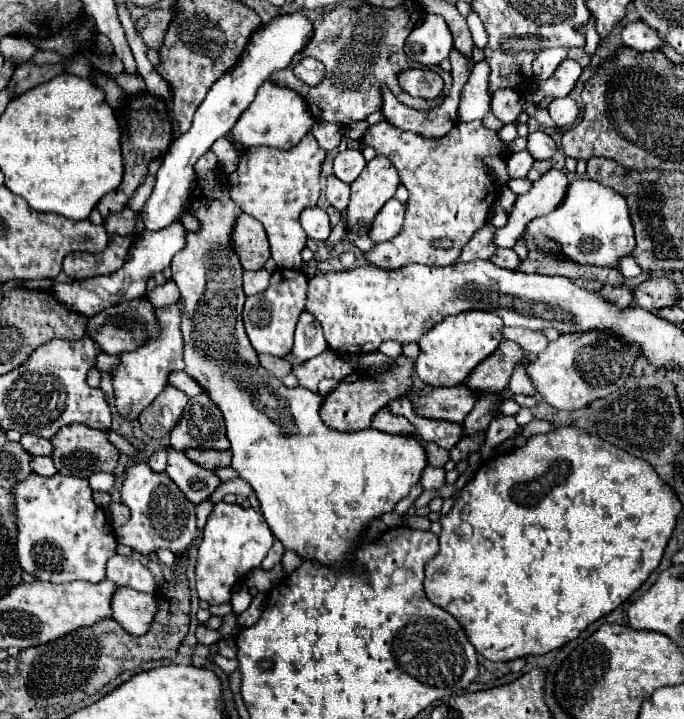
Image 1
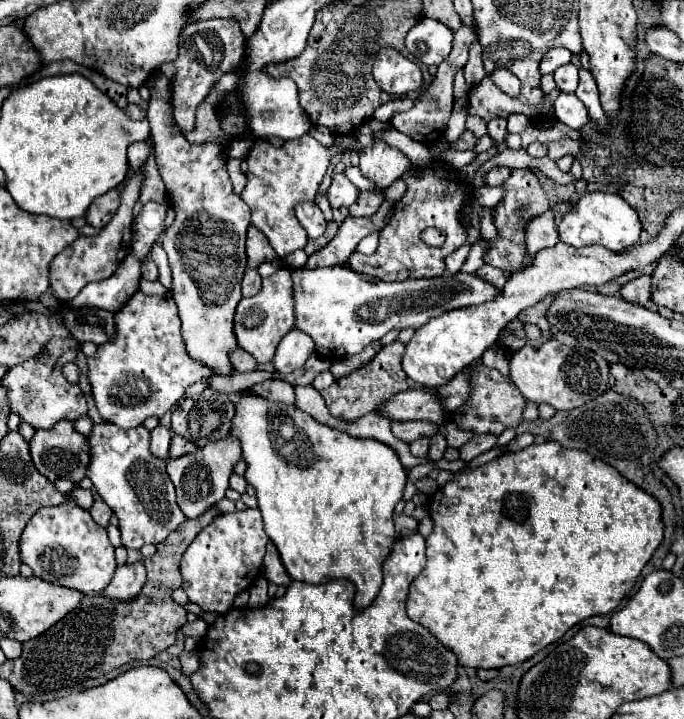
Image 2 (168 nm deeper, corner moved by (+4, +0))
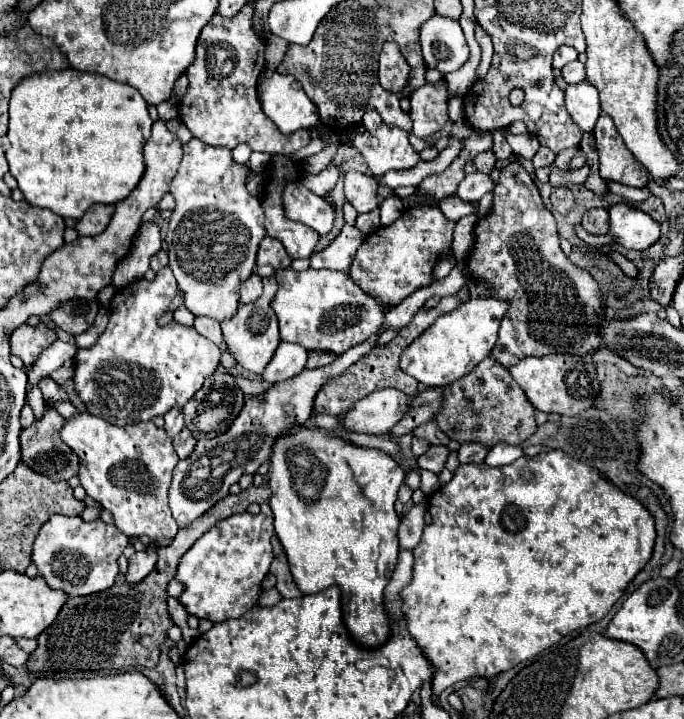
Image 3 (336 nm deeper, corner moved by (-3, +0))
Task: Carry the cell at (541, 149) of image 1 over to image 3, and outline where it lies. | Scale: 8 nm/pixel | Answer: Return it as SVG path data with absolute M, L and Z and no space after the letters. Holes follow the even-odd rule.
M540 147L538 153L536 153L534 159L532 159L532 165L534 165L534 167L550 167L550 165L554 163L554 157L556 157L556 155L554 155L550 149Z

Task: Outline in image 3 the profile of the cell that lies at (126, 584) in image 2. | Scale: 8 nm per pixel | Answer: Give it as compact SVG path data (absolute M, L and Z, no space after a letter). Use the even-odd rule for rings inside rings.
M148 547L146 551L134 553L134 555L128 559L126 581L128 581L128 583L138 583L138 581L142 581L142 579L154 569L156 559L158 559L158 553L156 553L154 547Z

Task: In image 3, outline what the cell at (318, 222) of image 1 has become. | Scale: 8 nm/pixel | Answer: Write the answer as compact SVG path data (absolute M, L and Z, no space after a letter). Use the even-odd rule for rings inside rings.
M290 181L284 187L282 193L282 205L284 205L284 215L292 221L304 223L318 231L320 235L330 233L332 221L334 221L334 209L332 205L306 189L300 181Z

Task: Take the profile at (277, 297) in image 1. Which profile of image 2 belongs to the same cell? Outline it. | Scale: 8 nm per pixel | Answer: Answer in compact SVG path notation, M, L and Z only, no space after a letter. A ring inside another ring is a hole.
M279 267L273 275L263 279L263 289L247 299L241 299L235 313L235 337L241 349L251 353L259 365L265 365L273 359L275 347L295 327L293 313L293 285L291 285L291 269Z

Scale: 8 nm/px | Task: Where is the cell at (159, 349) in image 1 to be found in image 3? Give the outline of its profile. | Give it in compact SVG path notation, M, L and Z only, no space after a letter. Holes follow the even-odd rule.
M164 267L156 273L154 281L140 279L138 283L130 283L130 287L116 291L114 299L110 301L110 319L104 333L92 347L78 349L74 357L74 387L90 413L120 427L150 421L152 417L170 411L170 407L182 407L202 387L204 379L218 369L220 349L210 339L202 337L194 327L186 327L176 321L164 327L158 325L158 319L168 311L176 295L176 287L178 285L170 267Z

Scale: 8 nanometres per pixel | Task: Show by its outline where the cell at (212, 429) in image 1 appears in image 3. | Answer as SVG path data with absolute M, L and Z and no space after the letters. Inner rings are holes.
M214 371L212 375L206 377L206 383L196 391L196 395L184 405L184 423L188 431L194 435L194 439L216 437L222 435L222 431L226 431L232 425L242 405L244 405L244 393L238 387L236 379L230 373Z

